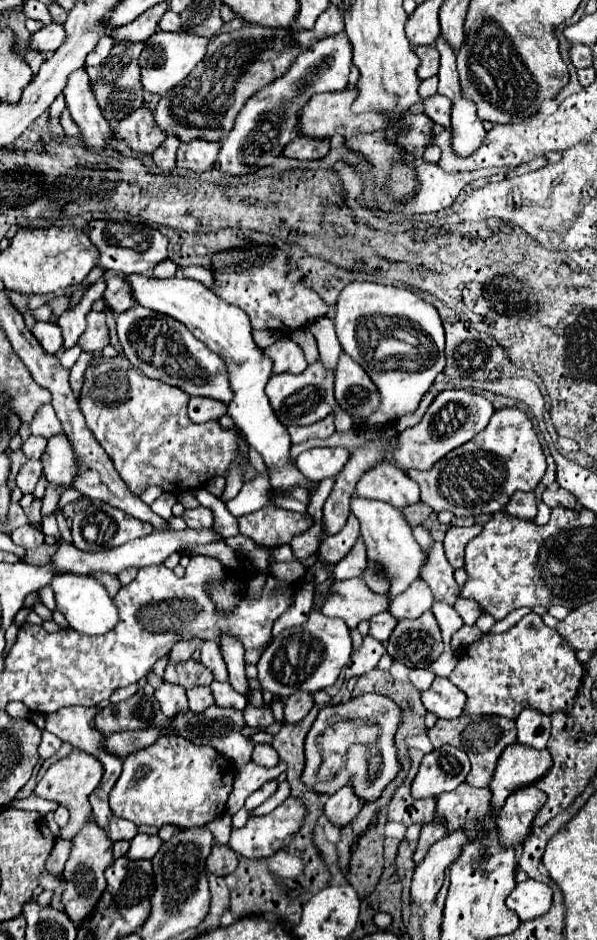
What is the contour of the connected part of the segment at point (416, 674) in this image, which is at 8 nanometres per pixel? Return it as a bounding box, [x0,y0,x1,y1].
[409,669,435,691]

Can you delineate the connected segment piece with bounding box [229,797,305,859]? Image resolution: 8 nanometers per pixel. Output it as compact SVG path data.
M289 797L273 813L249 819L243 829L233 829L231 831L231 839L229 839L229 847L235 853L239 853L241 857L249 857L249 859L271 857L271 855L275 855L283 847L283 843L285 843L287 837L291 837L293 833L297 833L303 817L305 817L305 807L301 805L301 801Z

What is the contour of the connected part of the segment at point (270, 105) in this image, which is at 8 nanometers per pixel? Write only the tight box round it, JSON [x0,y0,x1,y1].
[217,31,351,177]

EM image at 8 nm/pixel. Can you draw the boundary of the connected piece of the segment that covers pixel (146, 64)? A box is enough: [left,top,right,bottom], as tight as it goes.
[139,31,207,95]

